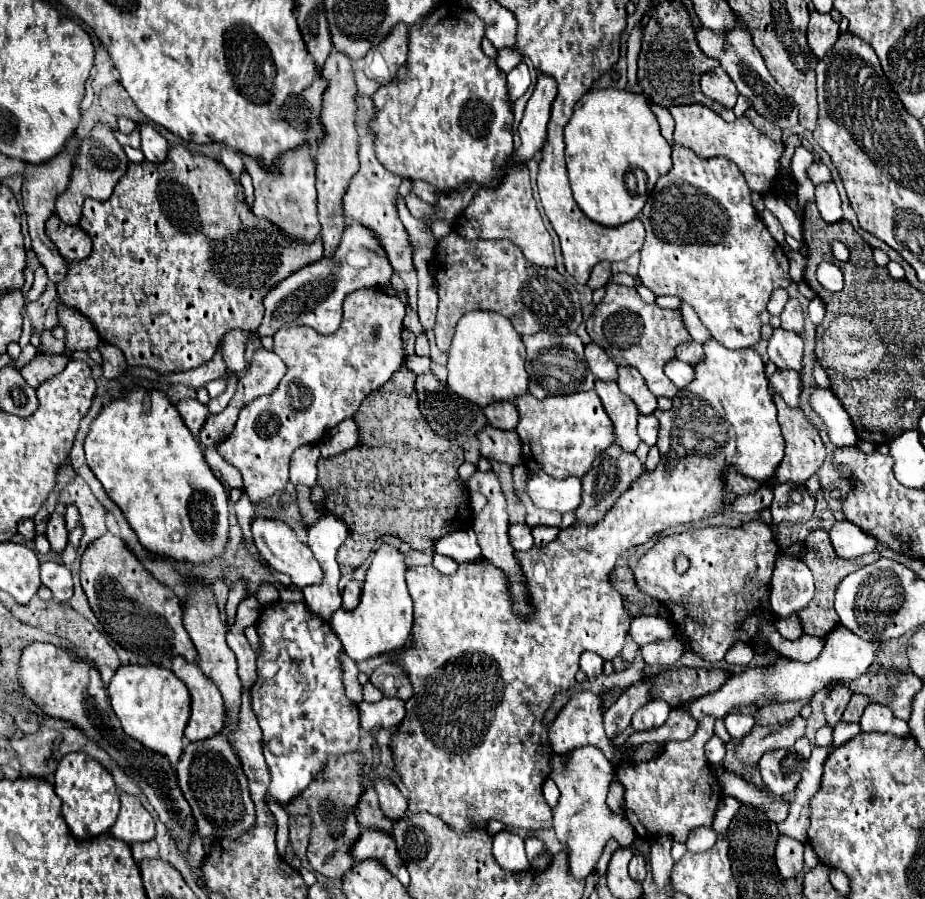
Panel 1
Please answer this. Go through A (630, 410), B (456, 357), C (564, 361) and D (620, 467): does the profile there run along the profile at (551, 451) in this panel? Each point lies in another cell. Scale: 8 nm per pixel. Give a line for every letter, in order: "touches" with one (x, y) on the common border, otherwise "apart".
A: touches (606, 413)
B: touches (521, 395)
C: touches (558, 395)
D: touches (595, 459)

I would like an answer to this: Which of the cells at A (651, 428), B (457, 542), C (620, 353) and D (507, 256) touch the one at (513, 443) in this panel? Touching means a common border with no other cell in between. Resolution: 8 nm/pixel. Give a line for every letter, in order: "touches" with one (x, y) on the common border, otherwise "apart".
A: apart
B: apart
C: apart
D: apart

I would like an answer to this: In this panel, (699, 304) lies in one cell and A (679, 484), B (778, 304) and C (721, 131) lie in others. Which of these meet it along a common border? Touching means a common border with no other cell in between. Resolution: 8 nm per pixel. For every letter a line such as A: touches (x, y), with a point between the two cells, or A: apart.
A: touches (730, 347)
B: touches (771, 294)
C: touches (721, 157)

